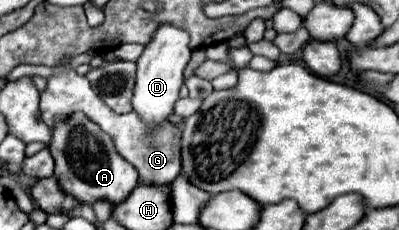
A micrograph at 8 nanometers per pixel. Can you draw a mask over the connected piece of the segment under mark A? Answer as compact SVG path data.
M83 112L55 120L51 130L49 152L55 160L55 176L63 188L79 198L85 204L107 198L111 204L117 204L129 196L129 192L139 184L137 170L117 152L111 136L107 136L95 122L87 120Z

